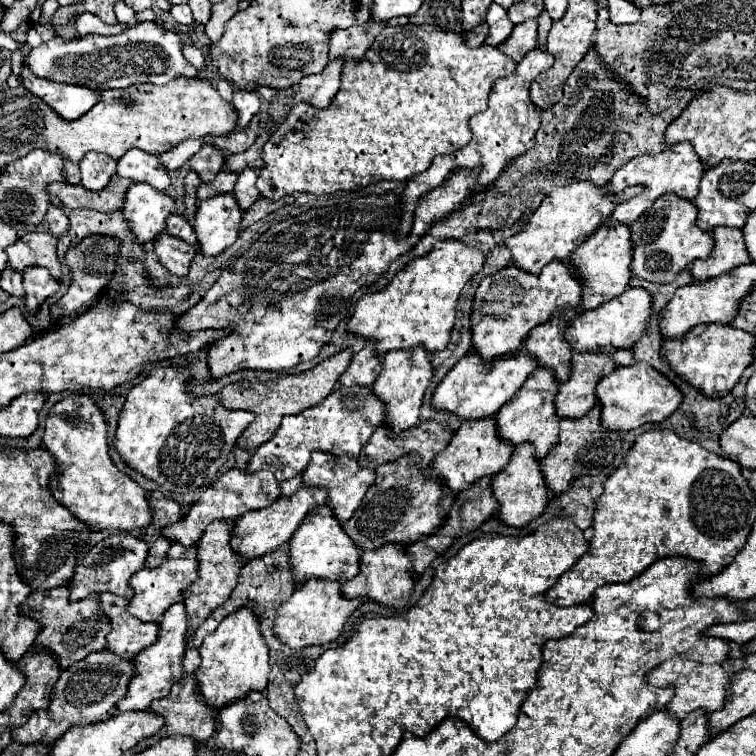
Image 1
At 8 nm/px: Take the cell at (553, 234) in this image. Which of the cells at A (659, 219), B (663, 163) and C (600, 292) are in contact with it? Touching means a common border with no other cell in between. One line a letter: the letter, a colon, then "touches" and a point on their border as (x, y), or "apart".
A: apart
B: touches (609, 192)
C: touches (584, 241)

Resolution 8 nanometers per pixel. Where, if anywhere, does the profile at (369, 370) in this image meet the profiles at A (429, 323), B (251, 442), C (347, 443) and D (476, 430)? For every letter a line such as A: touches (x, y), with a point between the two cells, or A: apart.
A: touches (373, 348)
B: touches (344, 370)
C: touches (354, 385)
D: apart

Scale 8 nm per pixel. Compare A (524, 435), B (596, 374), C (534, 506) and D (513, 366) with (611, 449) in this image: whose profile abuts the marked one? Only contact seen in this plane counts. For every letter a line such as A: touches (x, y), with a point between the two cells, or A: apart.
A: touches (555, 443)
B: touches (582, 416)
C: touches (543, 478)
D: apart

